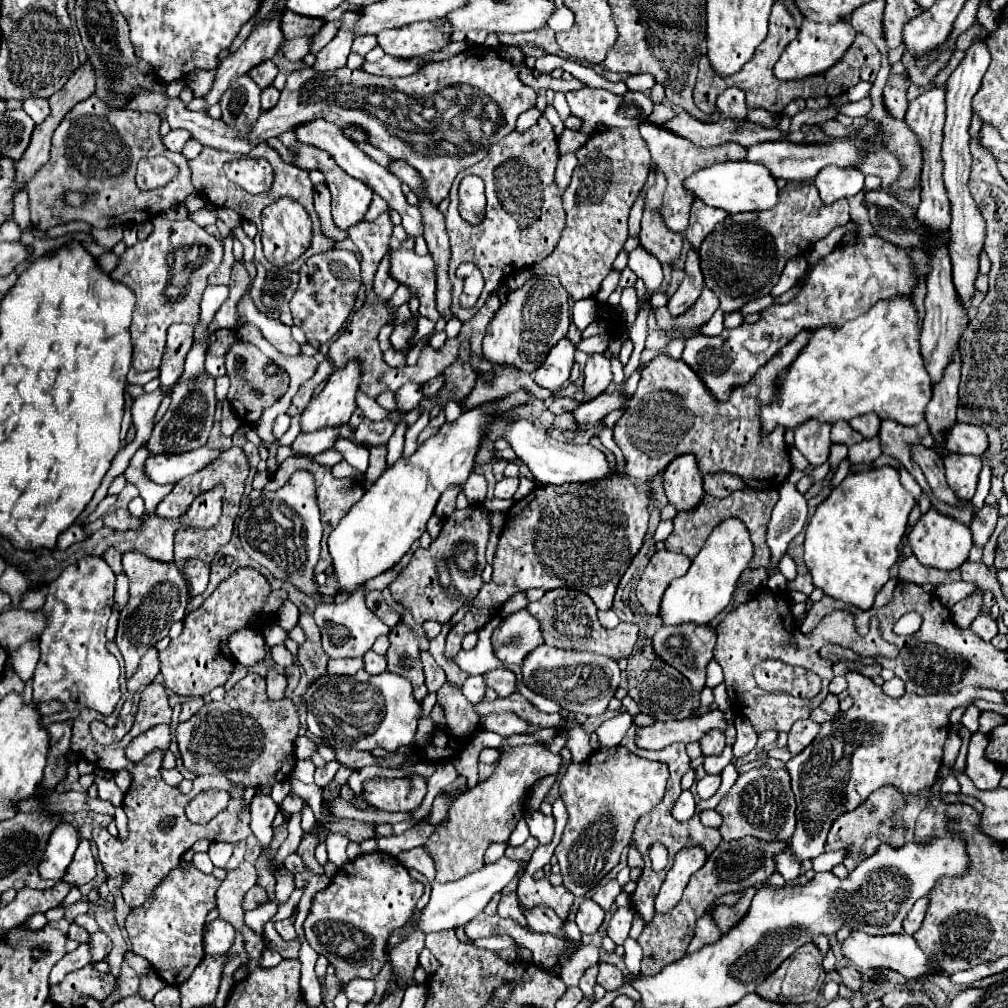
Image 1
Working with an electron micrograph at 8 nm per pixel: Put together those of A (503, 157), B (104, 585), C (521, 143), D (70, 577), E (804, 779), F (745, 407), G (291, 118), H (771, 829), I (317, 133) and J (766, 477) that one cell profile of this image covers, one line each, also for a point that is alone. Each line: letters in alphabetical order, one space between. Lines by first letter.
A C
B D
E
F J
G
H
I

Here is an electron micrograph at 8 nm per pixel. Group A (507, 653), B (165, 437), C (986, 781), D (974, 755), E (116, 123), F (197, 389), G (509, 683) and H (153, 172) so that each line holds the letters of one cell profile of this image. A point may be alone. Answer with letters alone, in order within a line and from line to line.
A
B F
C D
E
G
H

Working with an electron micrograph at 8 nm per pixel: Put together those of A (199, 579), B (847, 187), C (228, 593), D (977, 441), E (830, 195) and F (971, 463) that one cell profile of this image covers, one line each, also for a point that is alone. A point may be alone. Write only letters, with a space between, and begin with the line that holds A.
A
B E
C
D
F

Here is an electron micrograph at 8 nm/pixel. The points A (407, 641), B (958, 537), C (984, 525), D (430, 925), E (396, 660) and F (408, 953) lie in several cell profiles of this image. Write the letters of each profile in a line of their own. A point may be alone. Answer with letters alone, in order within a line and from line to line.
A E
B
C
D
F

